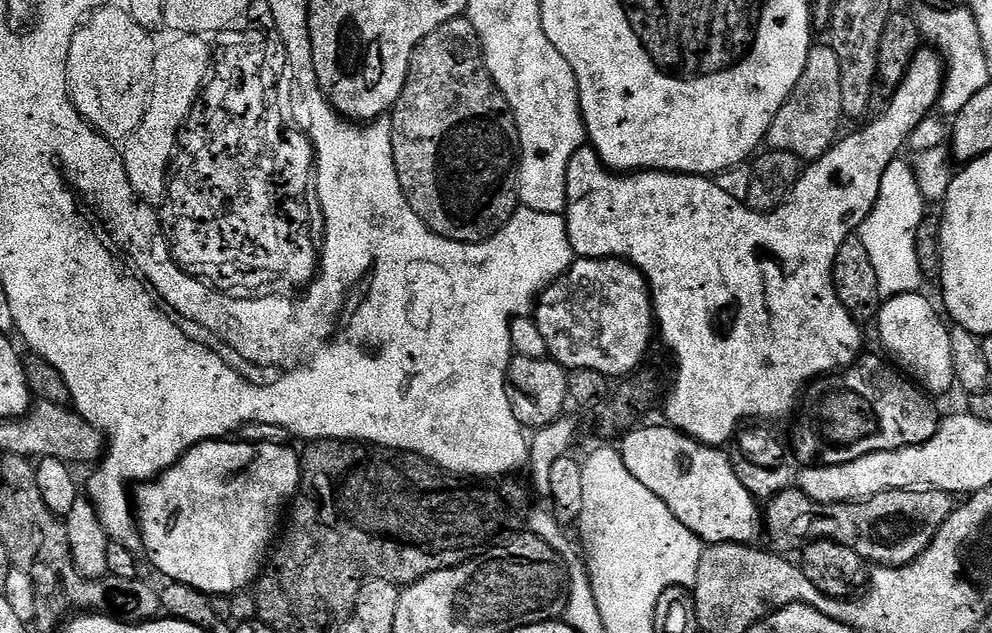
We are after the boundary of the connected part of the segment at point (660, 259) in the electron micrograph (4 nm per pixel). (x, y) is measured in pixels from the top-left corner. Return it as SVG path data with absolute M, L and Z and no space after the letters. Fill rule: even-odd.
M921 47L916 53L916 57L910 64L910 70L895 85L896 93L890 96L887 103L883 105L884 113L877 120L869 119L863 125L865 128L861 132L852 132L849 136L841 135L825 156L809 163L801 171L800 180L787 200L773 212L756 212L753 208L748 207L745 201L730 198L726 190L721 190L717 186L715 179L707 176L686 176L682 172L654 172L651 170L617 174L600 161L599 154L591 146L580 148L572 155L570 166L566 170L566 198L568 199L566 219L570 246L573 253L580 258L627 260L629 264L640 269L640 272L648 279L648 288L652 291L652 309L656 311L659 339L660 336L664 339L665 346L672 351L672 356L676 359L676 377L672 380L672 389L669 392L667 389L666 399L663 401L663 404L665 403L664 416L668 419L665 421L671 427L677 428L679 432L685 432L687 436L693 436L700 444L720 448L724 446L724 443L727 445L733 439L737 431L736 423L739 420L748 420L751 416L761 416L764 420L780 420L795 410L800 395L806 392L806 386L829 374L850 368L859 361L864 336L860 333L861 325L846 310L846 306L842 306L836 293L836 287L832 281L834 258L838 258L838 249L841 248L842 242L846 242L846 238L853 236L870 214L870 210L874 210L874 202L880 193L880 179L886 166L890 166L890 162L901 155L900 147L904 148L909 143L911 132L939 105L940 93L944 90L946 64L939 51L931 52L928 48L931 47Z

